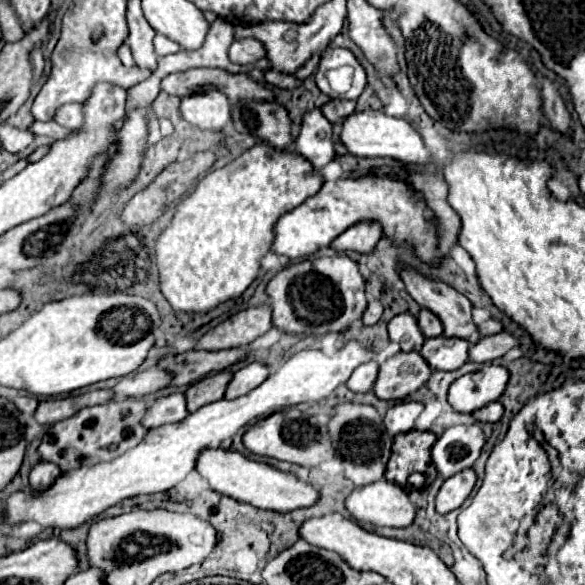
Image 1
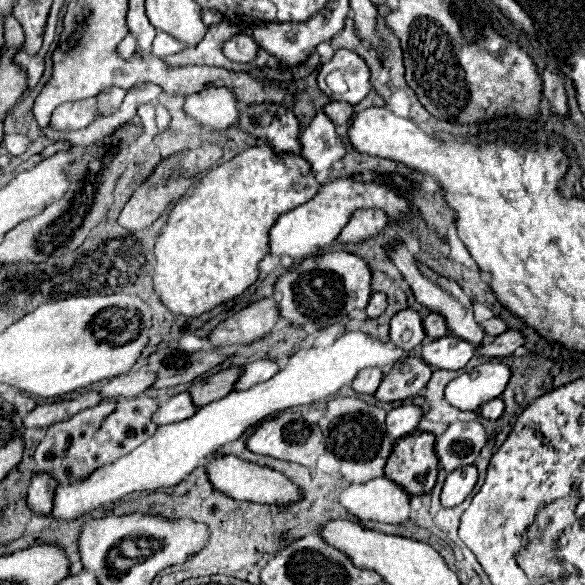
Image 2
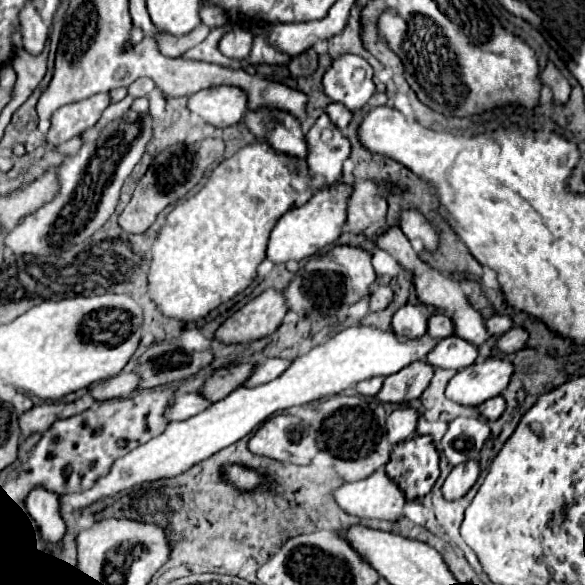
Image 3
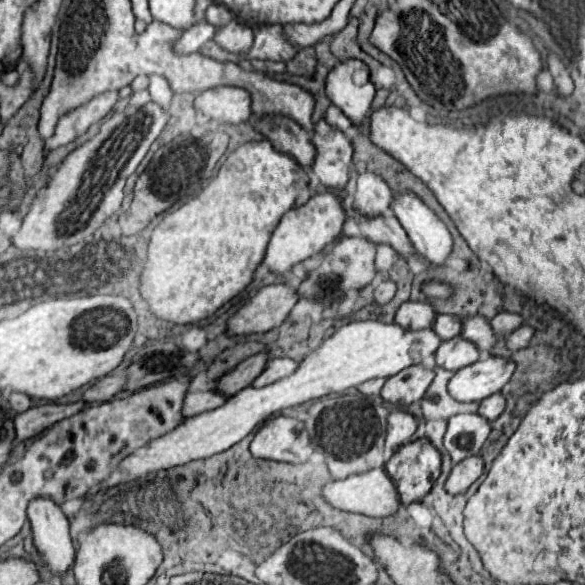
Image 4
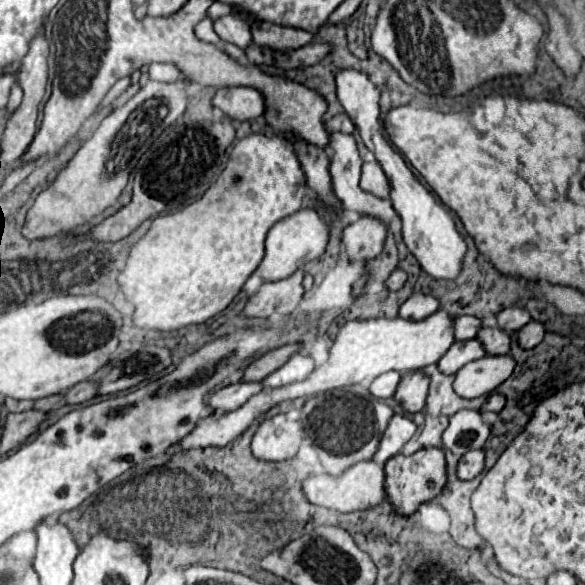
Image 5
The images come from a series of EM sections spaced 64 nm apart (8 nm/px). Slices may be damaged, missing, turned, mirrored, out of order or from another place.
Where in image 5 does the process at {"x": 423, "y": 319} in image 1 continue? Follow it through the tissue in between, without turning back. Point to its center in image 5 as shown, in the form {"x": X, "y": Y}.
{"x": 466, "y": 328}

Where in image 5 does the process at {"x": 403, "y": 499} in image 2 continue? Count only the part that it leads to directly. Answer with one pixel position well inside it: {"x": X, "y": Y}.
{"x": 362, "y": 487}

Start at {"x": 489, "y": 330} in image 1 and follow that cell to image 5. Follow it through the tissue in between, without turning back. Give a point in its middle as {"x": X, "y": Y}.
{"x": 512, "y": 319}

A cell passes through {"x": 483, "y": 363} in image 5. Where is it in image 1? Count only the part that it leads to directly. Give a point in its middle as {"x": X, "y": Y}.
{"x": 471, "y": 393}

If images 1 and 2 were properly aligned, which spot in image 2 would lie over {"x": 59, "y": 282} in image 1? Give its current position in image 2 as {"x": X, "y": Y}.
{"x": 59, "y": 282}

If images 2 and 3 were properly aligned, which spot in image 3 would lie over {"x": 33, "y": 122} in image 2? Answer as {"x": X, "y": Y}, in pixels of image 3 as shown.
{"x": 33, "y": 122}

